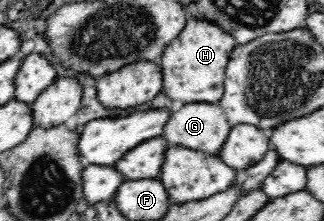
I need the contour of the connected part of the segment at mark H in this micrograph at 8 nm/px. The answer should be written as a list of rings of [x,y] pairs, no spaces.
[[[189,19],[187,27],[169,43],[158,61],[163,72],[165,95],[172,101],[178,100],[184,104],[218,104],[225,90],[225,67],[235,47],[235,36],[223,27],[205,19]]]

